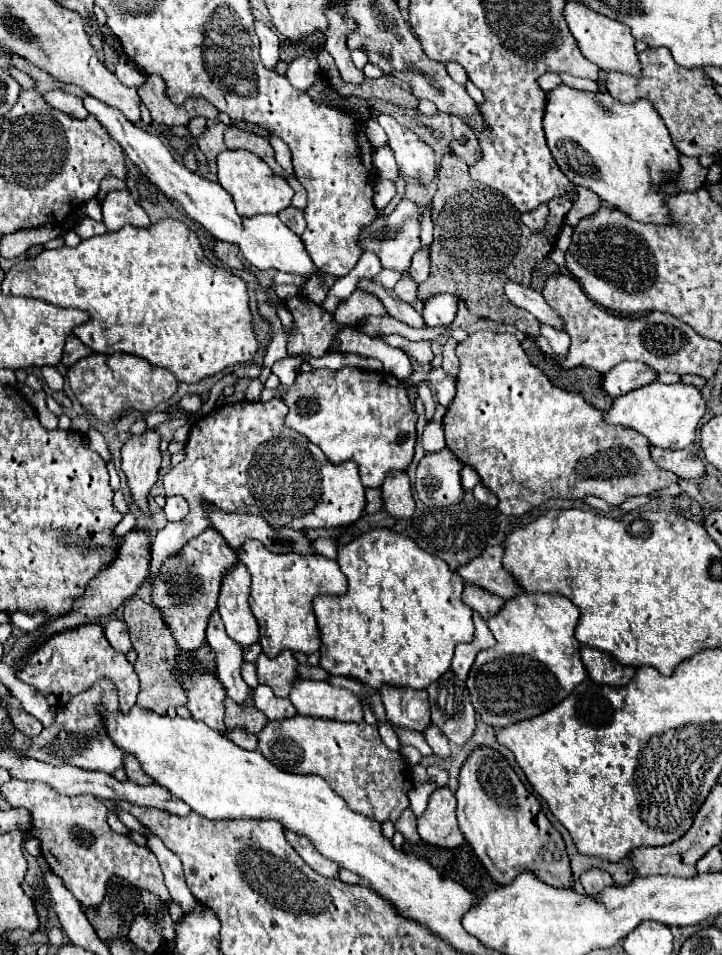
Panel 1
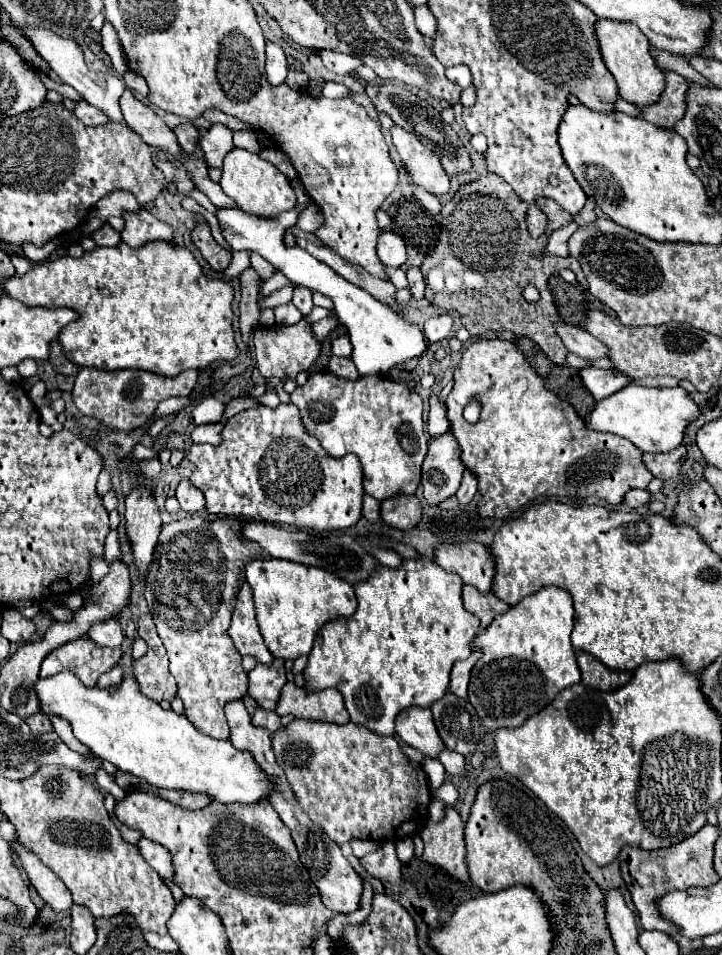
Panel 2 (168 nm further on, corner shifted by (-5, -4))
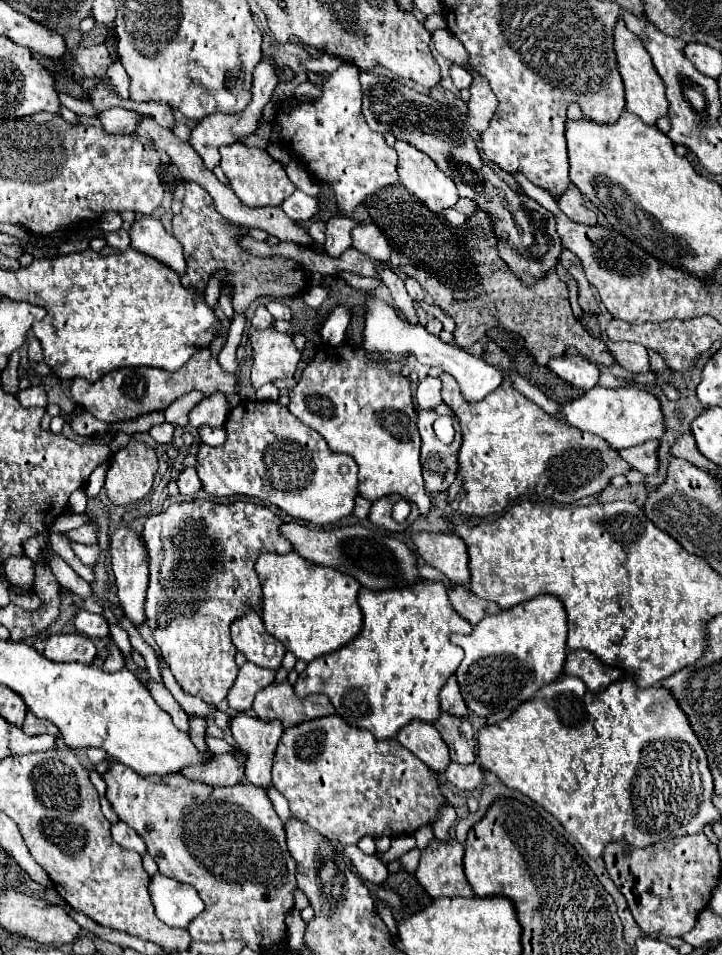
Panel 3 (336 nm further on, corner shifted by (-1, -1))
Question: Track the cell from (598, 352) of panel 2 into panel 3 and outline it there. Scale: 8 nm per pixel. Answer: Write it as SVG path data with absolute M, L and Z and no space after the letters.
M605 340L605 346L615 360L615 364L623 366L629 372L649 372L649 354L641 344L633 342L611 342Z

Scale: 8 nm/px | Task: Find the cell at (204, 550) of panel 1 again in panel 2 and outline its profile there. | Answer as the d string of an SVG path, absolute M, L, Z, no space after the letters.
M199 515L177 519L161 527L159 543L153 553L151 569L145 577L145 599L149 603L149 613L159 623L157 633L169 655L169 669L177 681L177 695L183 699L185 717L205 735L215 739L229 739L223 707L233 699L241 699L247 693L247 673L241 667L241 655L235 649L231 637L227 635L235 597L245 581L245 565L253 559L267 559L267 553L259 545L245 541L241 537L243 521L233 519L205 519Z

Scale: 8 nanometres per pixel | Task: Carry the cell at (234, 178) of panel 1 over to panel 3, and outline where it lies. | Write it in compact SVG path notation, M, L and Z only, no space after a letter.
M229 144L221 146L219 152L221 152L221 168L229 180L229 186L245 206L249 208L279 206L287 196L295 192L295 184L287 178L283 164L273 160L265 150L249 148L243 144Z

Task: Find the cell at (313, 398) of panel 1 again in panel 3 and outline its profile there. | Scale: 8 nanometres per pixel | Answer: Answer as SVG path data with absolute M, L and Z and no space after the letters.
M351 346L339 352L317 354L303 370L301 380L289 392L289 410L307 426L317 430L329 448L355 458L359 466L359 494L367 500L379 500L389 494L401 494L415 502L421 514L429 512L429 498L419 464L421 438L409 378L389 374L377 366L377 358L365 358Z

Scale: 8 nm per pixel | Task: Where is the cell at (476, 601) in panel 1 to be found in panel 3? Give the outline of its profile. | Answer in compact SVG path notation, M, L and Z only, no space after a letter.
M455 584L453 588L449 588L449 600L451 600L453 608L457 610L457 614L463 616L465 620L469 620L473 626L479 624L479 620L483 616L501 612L501 608L495 602L477 598L477 594L473 594L469 588L465 588L461 584Z

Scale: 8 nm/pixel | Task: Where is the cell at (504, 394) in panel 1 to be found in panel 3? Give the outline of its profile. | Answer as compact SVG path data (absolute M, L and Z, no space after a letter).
M487 342L483 359L490 365L496 367L503 375L503 382L497 390L493 390L489 396L485 396L477 404L467 404L457 380L451 374L443 374L443 402L455 412L459 418L461 430L463 430L463 444L459 450L459 472L463 476L463 488L467 490L461 504L459 512L463 516L491 516L491 514L501 514L511 502L515 502L521 496L527 494L537 494L551 498L555 502L575 502L585 496L593 496L603 492L609 486L609 480L615 474L627 474L633 470L615 448L609 446L601 436L581 432L565 422L565 416L551 416L537 404L533 404L529 398L525 398L511 380L511 372L515 370L511 354L501 350L495 342Z

